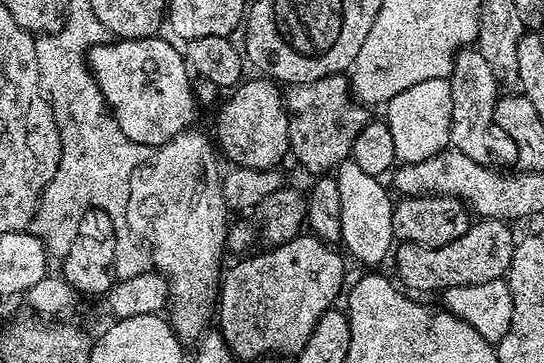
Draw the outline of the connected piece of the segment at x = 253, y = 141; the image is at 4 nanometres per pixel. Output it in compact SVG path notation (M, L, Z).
M254 77L254 82L242 81L232 91L233 99L217 114L217 142L221 145L220 153L230 158L233 166L246 166L247 168L259 168L260 170L272 170L280 167L281 157L290 153L289 149L289 113L284 110L285 99L278 83L266 80L264 77Z

